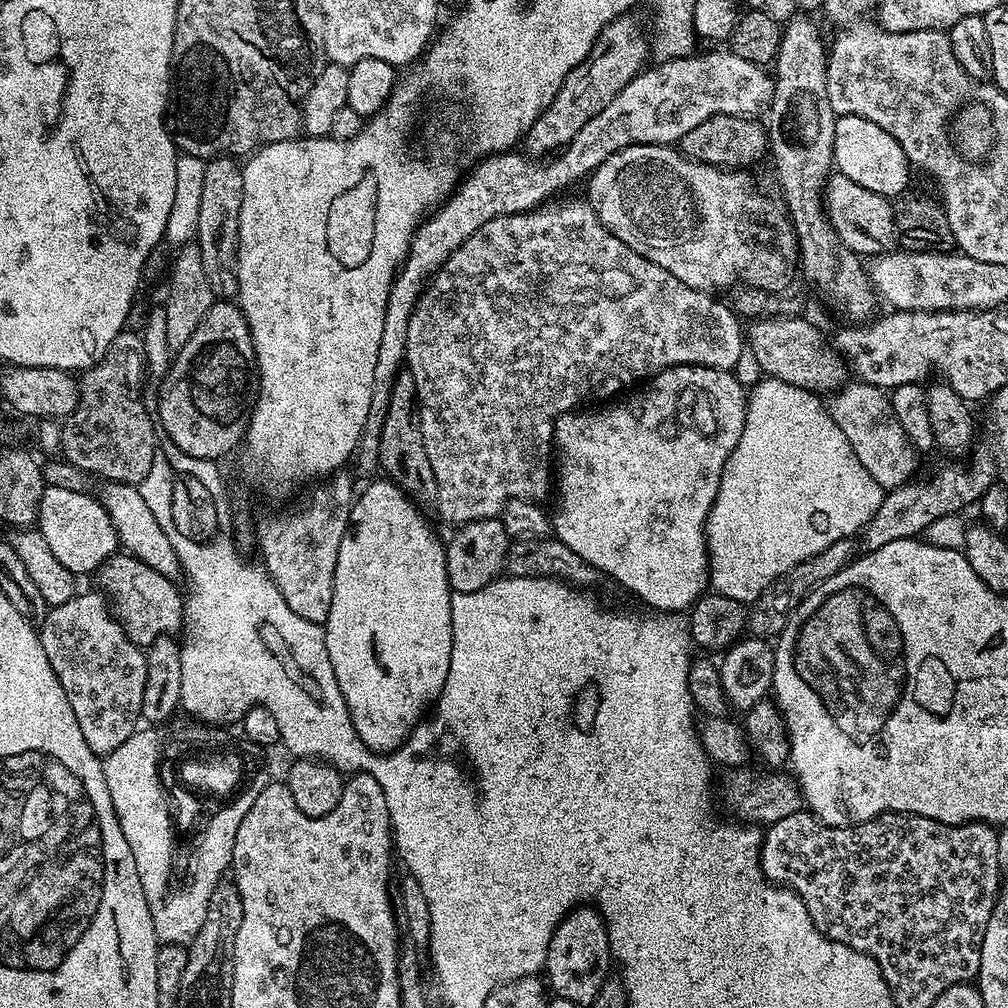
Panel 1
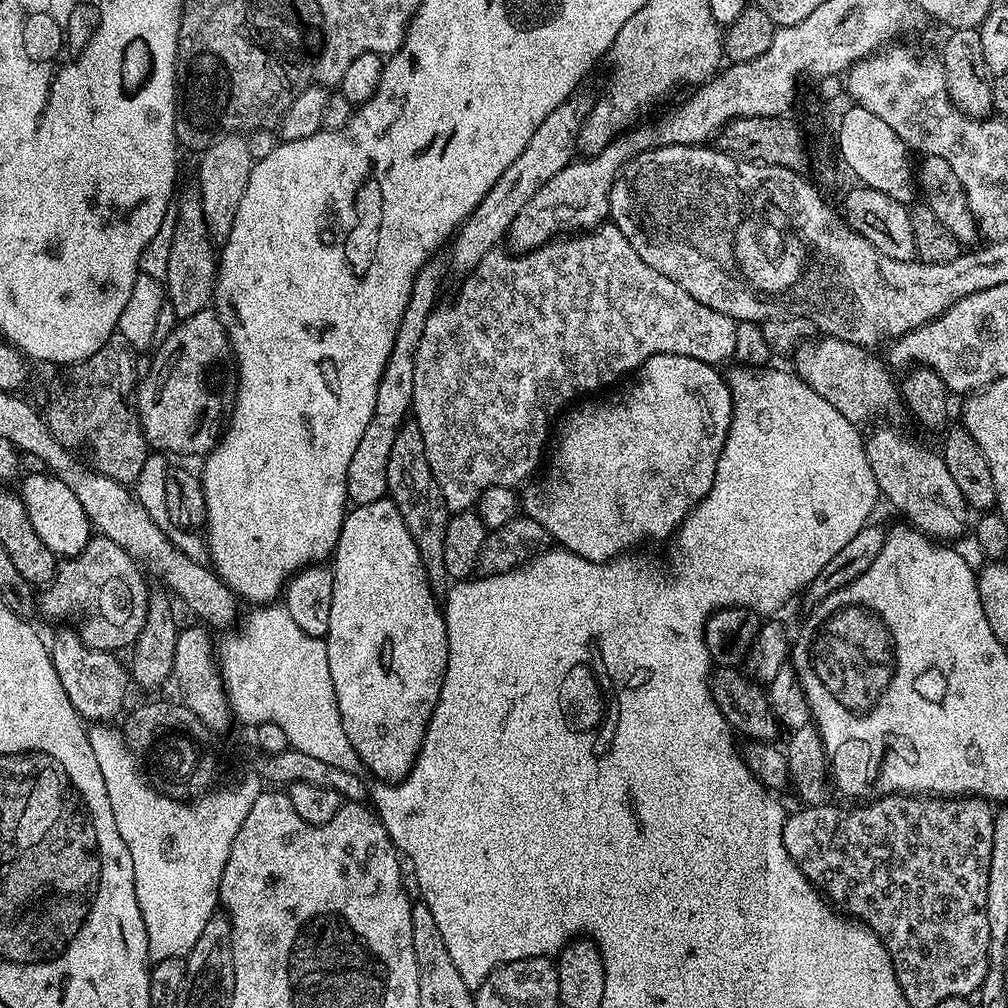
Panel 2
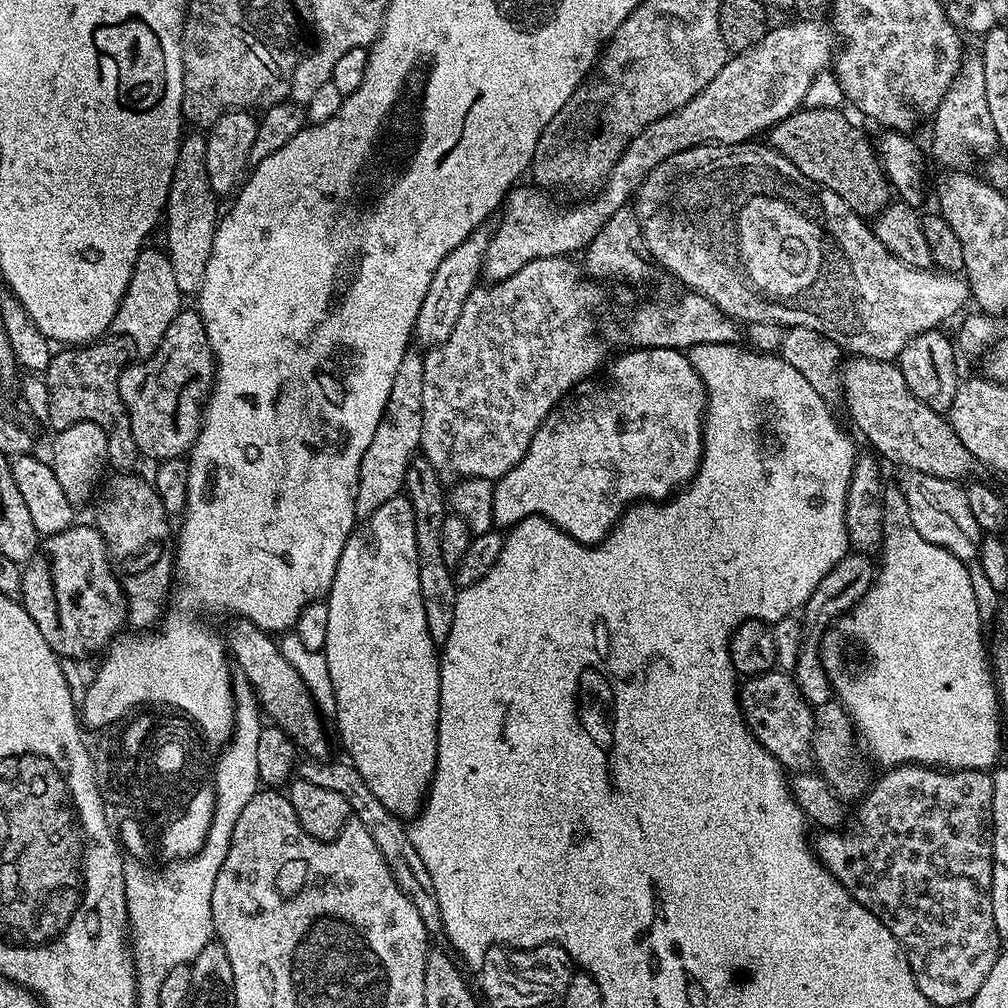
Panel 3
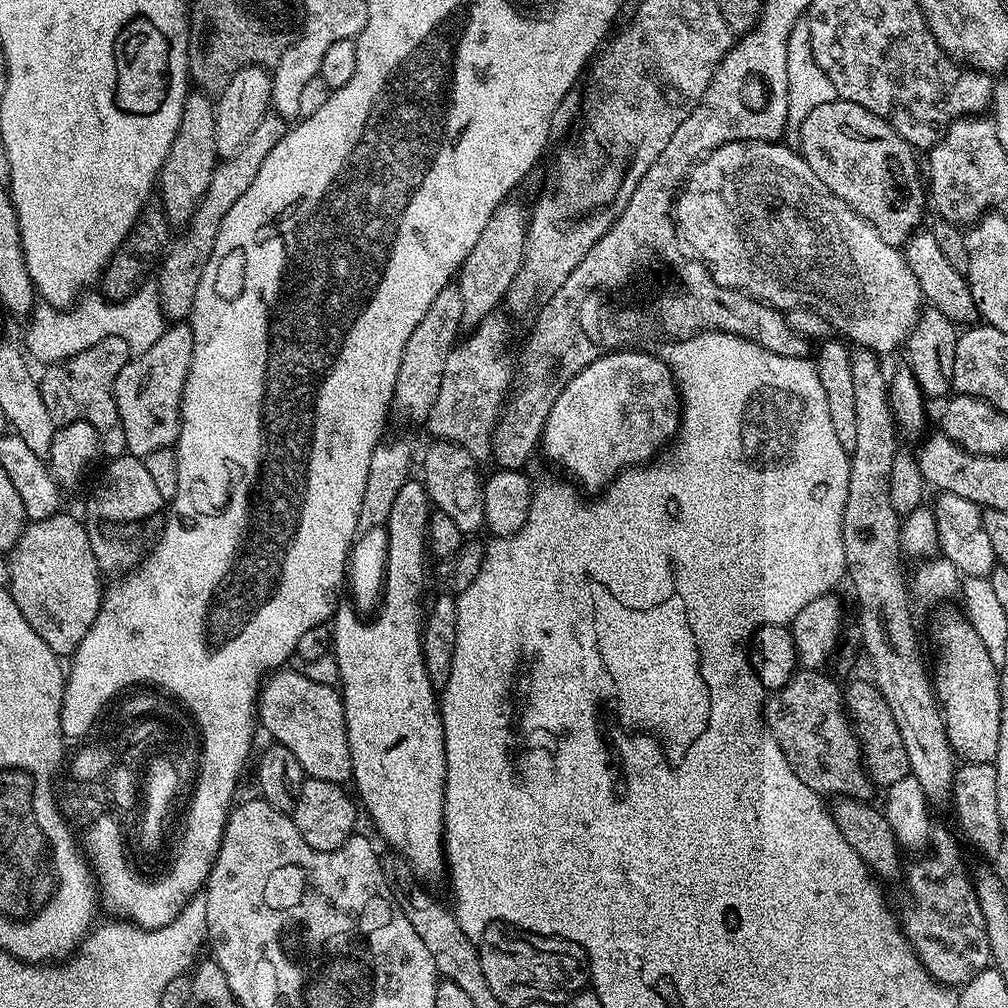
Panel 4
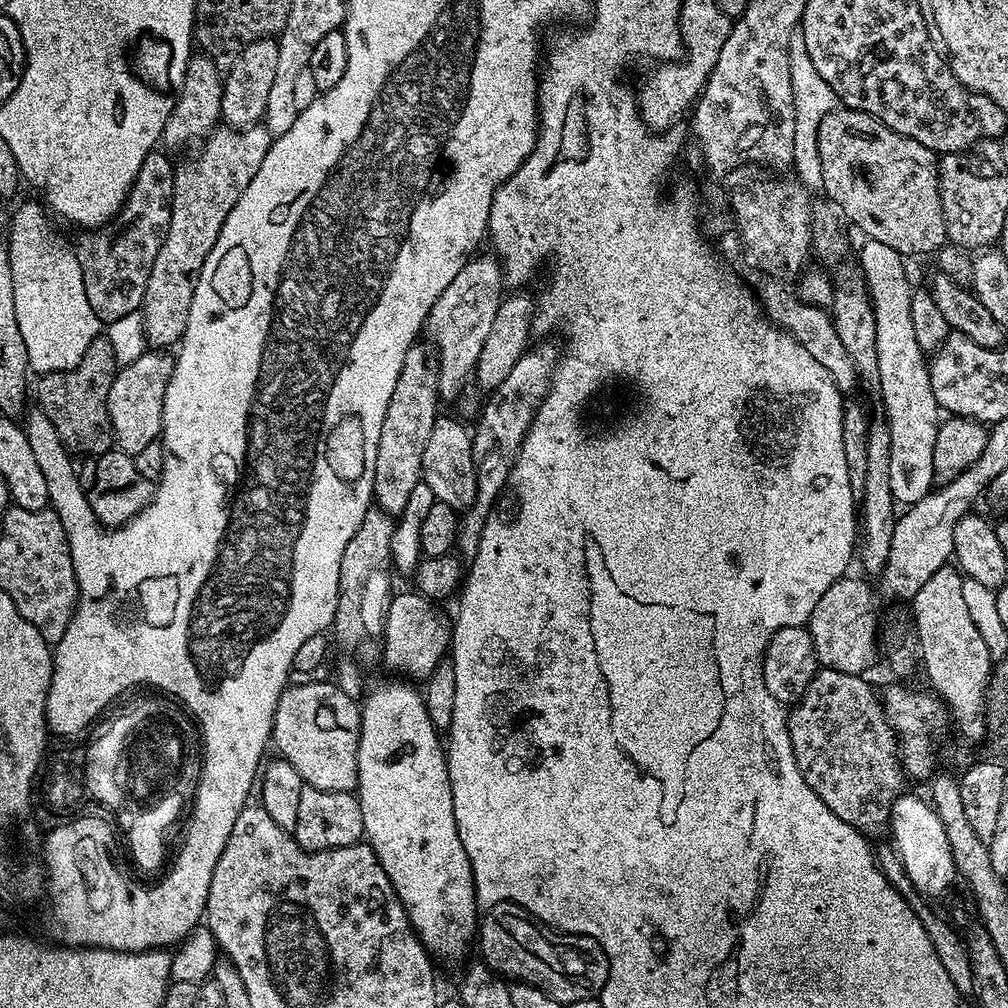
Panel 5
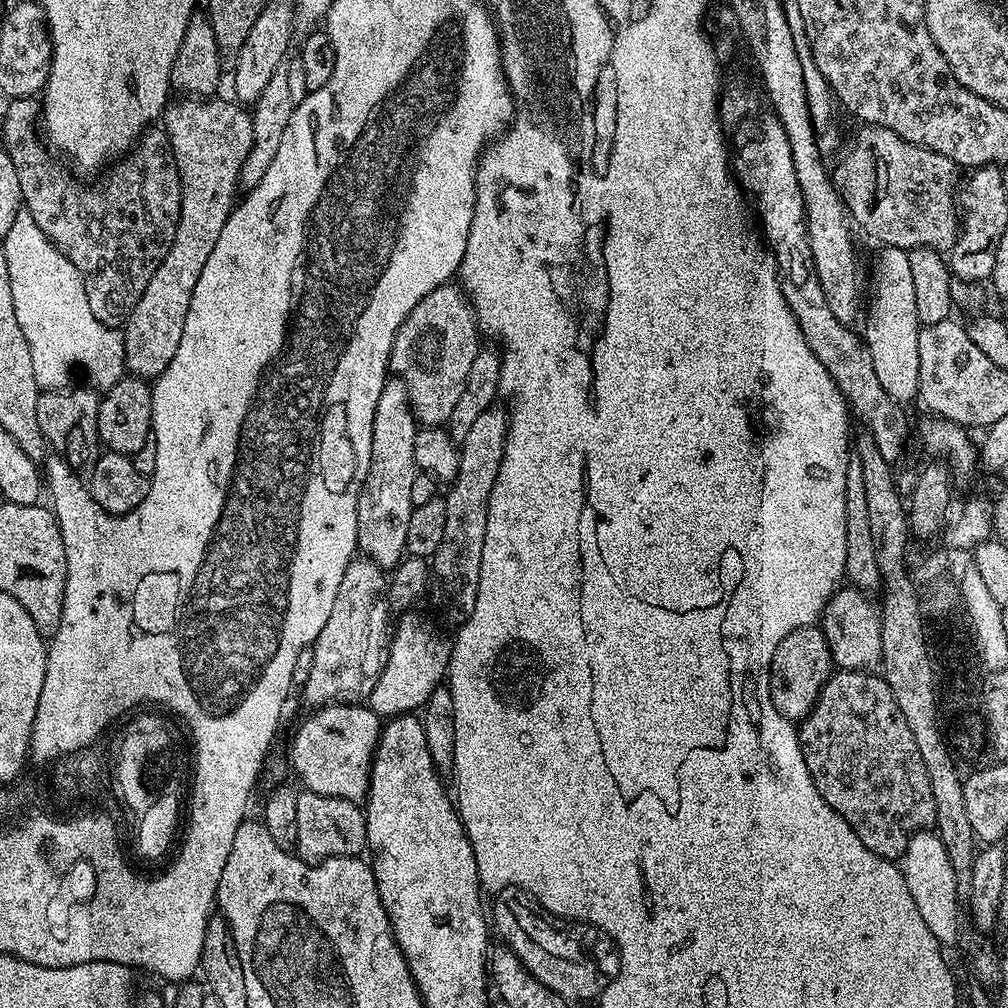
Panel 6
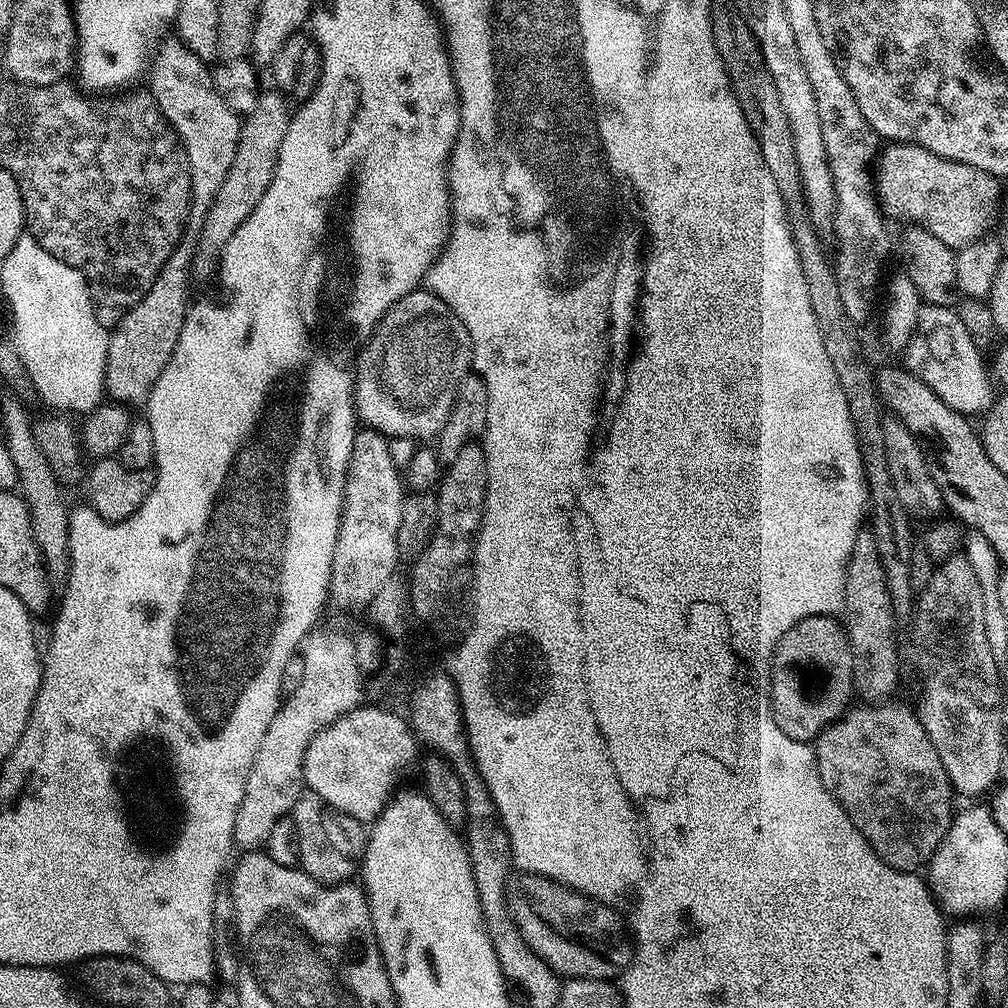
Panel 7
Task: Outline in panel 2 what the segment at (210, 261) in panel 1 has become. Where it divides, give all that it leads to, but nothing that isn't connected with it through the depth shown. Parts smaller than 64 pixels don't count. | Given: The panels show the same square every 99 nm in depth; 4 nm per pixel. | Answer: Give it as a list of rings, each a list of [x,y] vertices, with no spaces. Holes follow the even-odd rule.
[[[221,134],[203,149],[200,160],[200,201],[202,214],[206,214],[206,226],[214,242],[227,240],[234,226],[234,214],[238,214],[238,205],[242,194],[246,194],[246,182],[250,182],[254,155],[245,137],[240,134]]]

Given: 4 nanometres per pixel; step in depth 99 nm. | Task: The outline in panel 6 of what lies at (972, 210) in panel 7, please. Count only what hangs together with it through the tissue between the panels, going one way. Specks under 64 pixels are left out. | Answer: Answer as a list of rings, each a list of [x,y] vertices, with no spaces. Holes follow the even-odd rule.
[[[875,126],[861,129],[840,164],[840,176],[838,172],[844,207],[855,227],[865,228],[890,248],[952,249],[960,232],[958,165],[921,144],[906,142],[894,130]]]

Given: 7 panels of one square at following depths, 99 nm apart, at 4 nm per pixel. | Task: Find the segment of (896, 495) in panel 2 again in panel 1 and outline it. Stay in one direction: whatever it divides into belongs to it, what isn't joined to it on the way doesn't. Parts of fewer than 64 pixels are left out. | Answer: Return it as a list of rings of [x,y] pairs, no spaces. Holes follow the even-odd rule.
[[[848,382],[835,389],[828,398],[826,407],[830,418],[834,418],[838,430],[846,434],[846,442],[850,442],[854,454],[858,454],[858,462],[866,466],[870,478],[874,478],[880,488],[897,488],[917,475],[918,453],[906,438],[898,418],[894,418],[892,397],[885,389],[863,382]]]

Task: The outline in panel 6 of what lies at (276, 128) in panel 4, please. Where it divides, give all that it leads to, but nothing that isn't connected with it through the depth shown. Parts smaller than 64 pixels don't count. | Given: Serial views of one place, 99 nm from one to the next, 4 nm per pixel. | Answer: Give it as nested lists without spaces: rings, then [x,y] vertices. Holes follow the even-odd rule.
[[[180,98],[177,104],[176,101],[169,103],[162,113],[162,127],[167,132],[168,141],[174,150],[182,182],[182,202],[174,242],[170,242],[166,258],[162,258],[158,270],[154,270],[154,278],[150,278],[142,298],[138,298],[138,306],[134,306],[122,328],[125,369],[131,375],[139,376],[141,380],[155,381],[156,377],[166,370],[166,366],[170,366],[170,358],[174,358],[178,342],[182,342],[182,329],[186,327],[186,310],[190,310],[190,298],[194,294],[198,274],[202,274],[202,266],[206,266],[206,258],[210,258],[210,250],[214,250],[222,234],[222,226],[226,226],[226,218],[232,213],[238,200],[236,192],[238,193],[240,188],[240,171],[254,142],[254,126],[247,107],[231,99],[220,99]]]

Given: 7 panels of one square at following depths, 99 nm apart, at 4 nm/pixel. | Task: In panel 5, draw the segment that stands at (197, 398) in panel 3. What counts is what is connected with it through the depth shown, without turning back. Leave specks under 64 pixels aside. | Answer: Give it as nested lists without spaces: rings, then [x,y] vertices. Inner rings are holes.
[[[146,350],[134,362],[123,365],[112,378],[108,395],[108,413],[115,447],[135,458],[138,450],[160,440],[164,430],[166,386],[172,377],[174,360],[164,350]]]

